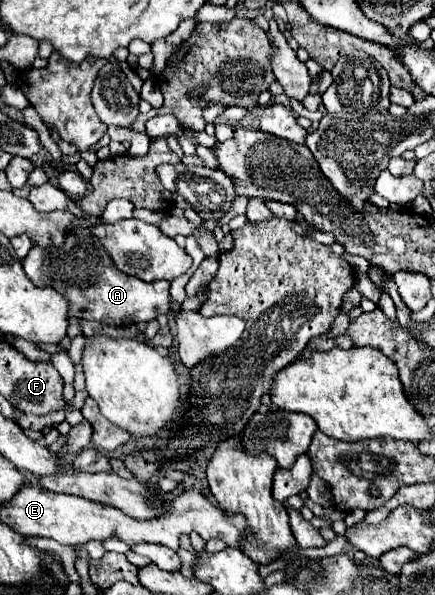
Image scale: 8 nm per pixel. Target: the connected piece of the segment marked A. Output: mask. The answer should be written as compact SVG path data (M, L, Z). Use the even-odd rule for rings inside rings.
M74 222L66 236L64 246L38 246L34 244L28 256L22 260L22 268L26 276L38 284L38 288L54 288L62 296L66 296L70 304L70 318L86 318L86 320L102 320L106 324L128 326L138 322L150 322L158 314L170 312L170 282L144 282L136 276L128 276L116 268L110 260L110 254L104 250L100 240L92 234L84 222Z

